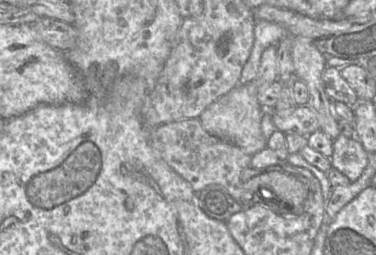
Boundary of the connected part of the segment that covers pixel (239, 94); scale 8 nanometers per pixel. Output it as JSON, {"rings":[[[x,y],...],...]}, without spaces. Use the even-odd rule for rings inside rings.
{"rings":[[[270,45],[263,51],[256,79],[246,84],[239,84],[211,103],[199,116],[203,128],[210,135],[238,146],[251,156],[267,146],[267,139],[261,127],[266,109],[260,105],[257,95],[262,86],[267,86],[279,78],[276,47],[277,45]]]}

